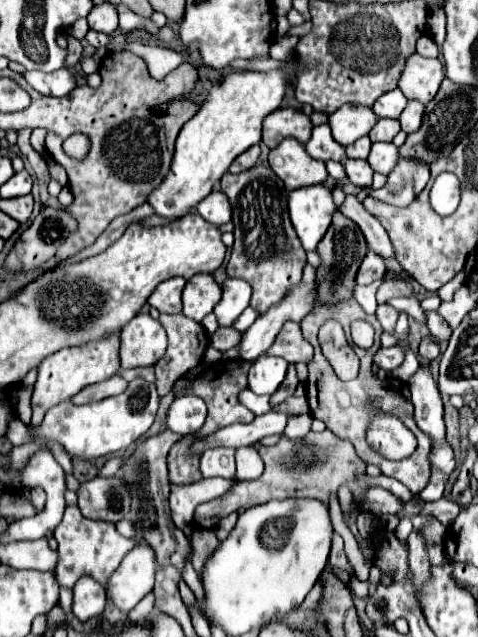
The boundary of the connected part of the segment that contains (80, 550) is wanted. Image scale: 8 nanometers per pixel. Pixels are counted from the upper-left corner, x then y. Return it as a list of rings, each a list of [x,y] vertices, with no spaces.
[[[67,505],[63,521],[57,525],[55,529],[55,539],[59,543],[59,563],[55,569],[57,581],[61,587],[69,587],[73,589],[75,581],[81,575],[91,575],[95,581],[99,581],[103,587],[107,585],[107,579],[111,577],[111,573],[119,567],[119,563],[123,561],[123,557],[135,547],[141,545],[141,541],[137,539],[127,539],[123,535],[119,535],[115,531],[113,523],[105,523],[105,521],[91,521],[87,517],[83,517],[79,513],[77,505]]]

